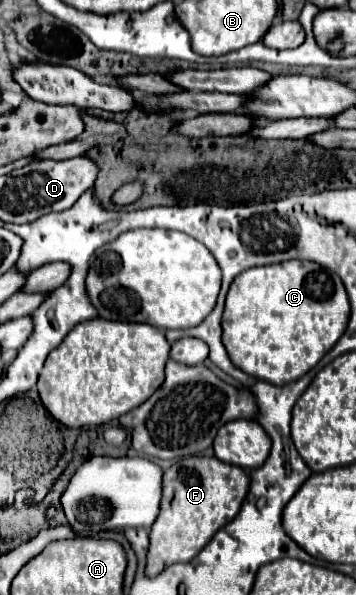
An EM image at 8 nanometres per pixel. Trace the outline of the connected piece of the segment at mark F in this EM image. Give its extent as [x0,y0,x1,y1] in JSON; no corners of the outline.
[146,456,250,576]

